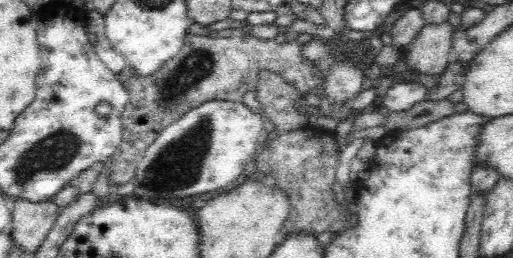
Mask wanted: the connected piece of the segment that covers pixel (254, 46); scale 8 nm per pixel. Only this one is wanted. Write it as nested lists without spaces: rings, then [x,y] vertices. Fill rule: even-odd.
[[[240,32],[228,37],[188,34],[178,54],[164,62],[154,74],[140,75],[134,67],[124,67],[117,74],[117,79],[129,99],[121,114],[123,135],[118,148],[113,152],[115,165],[110,181],[122,186],[132,182],[146,149],[165,126],[203,102],[216,99],[241,101],[247,90],[255,90],[261,70],[284,74],[283,79],[295,87],[298,96],[304,97],[308,90],[320,87],[323,80],[319,72],[308,61],[302,61],[302,42],[303,39],[297,38],[290,43],[278,45],[275,39],[260,39]]]

